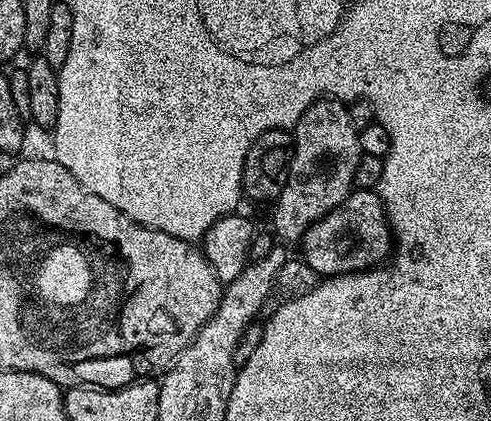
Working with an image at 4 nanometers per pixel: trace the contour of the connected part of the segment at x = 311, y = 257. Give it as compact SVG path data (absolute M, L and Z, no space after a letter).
M355 188L344 203L328 211L328 215L304 231L300 248L301 259L322 279L341 273L358 273L361 269L373 269L383 264L392 253L392 234L386 209L377 192L374 189Z

